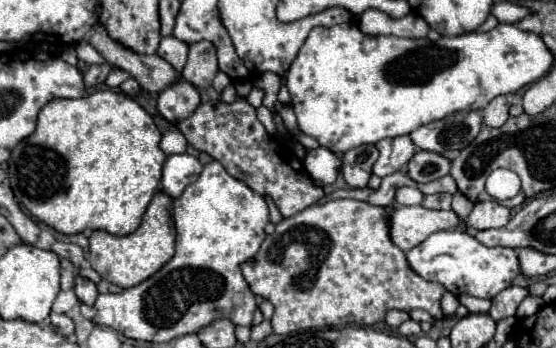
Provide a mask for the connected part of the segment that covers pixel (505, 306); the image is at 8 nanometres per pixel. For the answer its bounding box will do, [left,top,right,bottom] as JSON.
[488,285,530,321]

